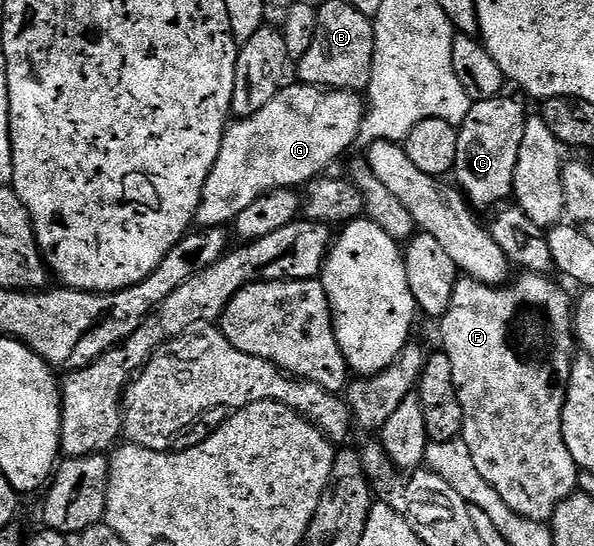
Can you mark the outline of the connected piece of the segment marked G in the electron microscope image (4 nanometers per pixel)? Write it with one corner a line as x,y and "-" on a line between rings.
296,85
282,86
271,104
226,129
219,160
215,160
215,168
211,168
201,193
195,219
198,227
228,227
259,196
272,190
304,187
322,177
328,171
325,169
360,139
367,109
360,93

